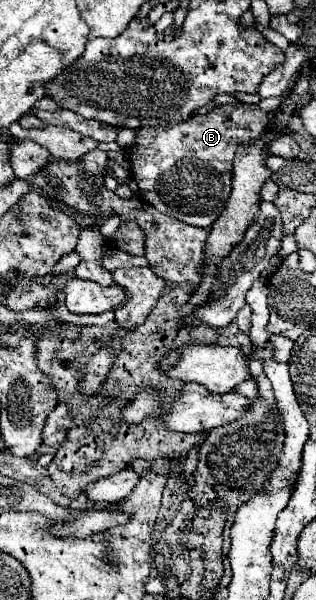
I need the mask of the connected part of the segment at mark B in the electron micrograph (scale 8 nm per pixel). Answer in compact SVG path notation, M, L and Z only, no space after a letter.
M236 104L236 106L218 106L210 110L208 114L192 116L184 124L176 124L172 128L138 128L136 130L136 142L128 150L128 160L132 168L132 176L140 188L140 194L148 204L152 204L162 214L168 214L184 224L198 226L198 228L210 228L220 216L228 192L232 190L232 160L236 154L238 144L256 140L268 122L268 114L260 110L260 106L254 104Z

